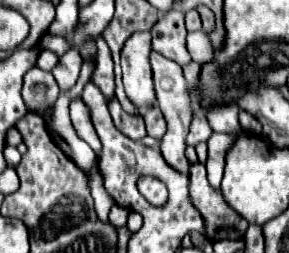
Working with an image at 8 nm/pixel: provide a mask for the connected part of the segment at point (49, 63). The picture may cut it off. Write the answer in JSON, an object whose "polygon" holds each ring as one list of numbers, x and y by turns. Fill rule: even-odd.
{"polygon":[[43,50,43,52,39,54,39,58,37,58,37,68,49,72,57,62,59,62,59,58,57,58,51,50]]}

